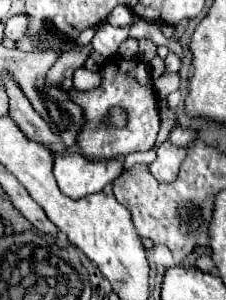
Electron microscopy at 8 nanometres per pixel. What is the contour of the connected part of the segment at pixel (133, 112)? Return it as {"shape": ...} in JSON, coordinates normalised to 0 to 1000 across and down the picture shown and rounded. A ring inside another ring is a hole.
{"shape":[[[491,193],[491,207],[473,207],[447,233],[447,260],[456,273],[438,293],[314,313],[314,327],[376,373],[376,420],[341,467],[350,507],[367,507],[385,527],[509,527],[562,520],[606,500],[659,500],[704,447],[704,353],[695,353],[704,333],[686,300],[668,293],[677,267],[659,253],[650,213],[615,193],[597,200]],[[500,353],[535,353],[562,367],[571,413],[553,427],[491,427],[456,413]]]}

